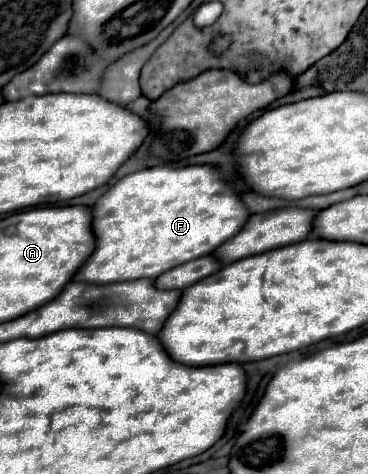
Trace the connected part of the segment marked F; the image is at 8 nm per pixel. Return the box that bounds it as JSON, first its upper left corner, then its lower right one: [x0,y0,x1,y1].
[75,165,249,283]

